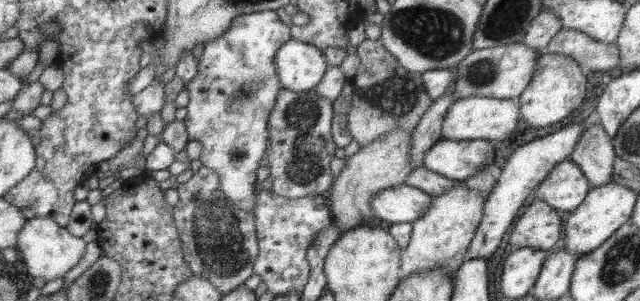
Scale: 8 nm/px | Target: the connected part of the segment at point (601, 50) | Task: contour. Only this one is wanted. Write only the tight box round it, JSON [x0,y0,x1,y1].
[544,28,619,72]

